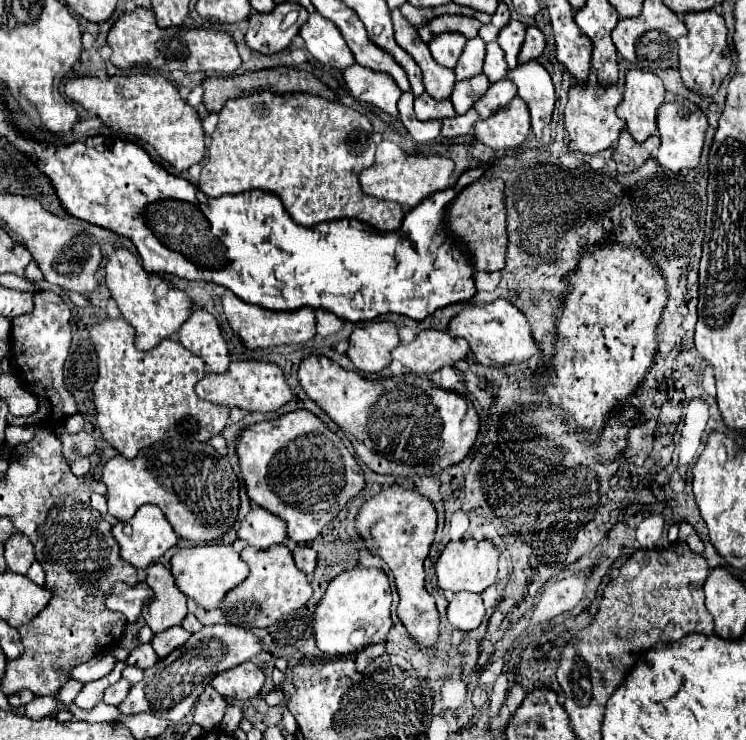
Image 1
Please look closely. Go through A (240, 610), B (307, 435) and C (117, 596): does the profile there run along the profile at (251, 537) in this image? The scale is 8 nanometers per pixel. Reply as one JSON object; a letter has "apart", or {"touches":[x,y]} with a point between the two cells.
{"A":{"touches":[264,548]},"B":{"touches":[273,514]},"C":"apart"}

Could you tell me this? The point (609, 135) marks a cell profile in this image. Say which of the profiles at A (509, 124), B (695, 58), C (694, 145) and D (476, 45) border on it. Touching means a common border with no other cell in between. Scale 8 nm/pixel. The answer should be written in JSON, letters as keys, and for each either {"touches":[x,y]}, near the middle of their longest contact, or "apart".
{"A":"apart","B":"apart","C":"apart","D":"apart"}

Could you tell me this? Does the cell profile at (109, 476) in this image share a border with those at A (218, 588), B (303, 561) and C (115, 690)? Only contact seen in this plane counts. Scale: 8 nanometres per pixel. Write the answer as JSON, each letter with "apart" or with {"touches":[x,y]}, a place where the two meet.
{"A":{"touches":[208,541]},"B":"apart","C":"apart"}

